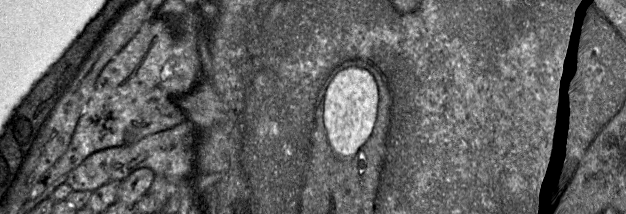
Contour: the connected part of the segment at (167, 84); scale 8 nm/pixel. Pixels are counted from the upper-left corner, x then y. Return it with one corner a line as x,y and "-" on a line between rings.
154,21
145,23
129,43
104,67
94,93
81,115
63,156
40,178
32,197
45,192
61,176
67,176
93,153
135,144
145,137
184,122
175,100
189,92
196,73
193,31
169,35

